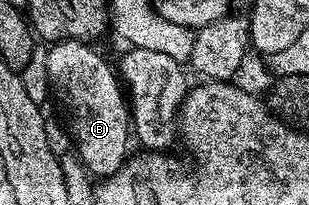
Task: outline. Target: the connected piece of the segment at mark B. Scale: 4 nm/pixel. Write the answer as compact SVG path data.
M55 42L45 51L46 56L46 80L47 83L58 93L60 101L66 105L70 113L70 126L74 129L74 142L78 145L76 157L91 175L105 180L110 174L116 173L124 165L128 151L126 141L132 138L132 119L127 95L124 93L123 83L119 75L94 51L93 45L85 42Z

